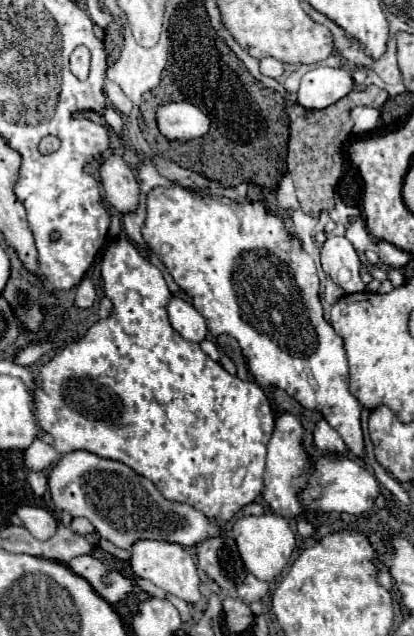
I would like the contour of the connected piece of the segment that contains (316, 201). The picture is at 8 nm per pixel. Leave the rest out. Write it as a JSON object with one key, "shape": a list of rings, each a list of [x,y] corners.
{"shape":[[[370,85],[366,91],[352,91],[350,95],[324,109],[304,109],[300,103],[290,107],[286,165],[298,193],[298,203],[308,215],[318,217],[322,211],[330,211],[334,207],[334,187],[342,175],[342,147],[350,135],[350,107],[372,105],[380,109],[386,99],[388,93],[384,89]]]}

